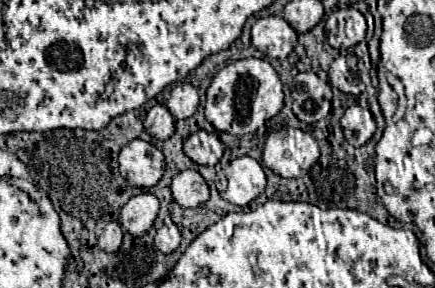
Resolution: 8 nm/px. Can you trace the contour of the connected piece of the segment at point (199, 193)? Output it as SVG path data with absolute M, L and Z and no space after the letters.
M197 170L177 172L171 182L171 192L173 200L183 208L197 208L209 198L209 186Z

